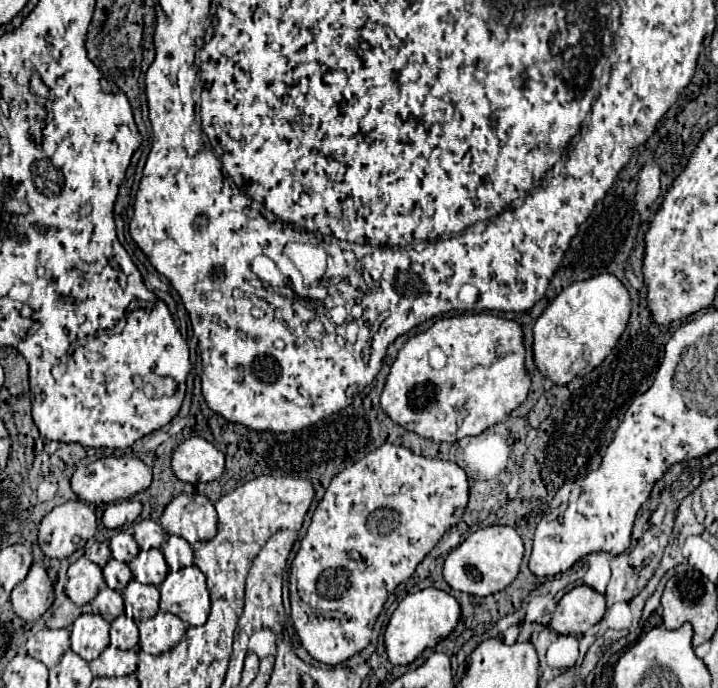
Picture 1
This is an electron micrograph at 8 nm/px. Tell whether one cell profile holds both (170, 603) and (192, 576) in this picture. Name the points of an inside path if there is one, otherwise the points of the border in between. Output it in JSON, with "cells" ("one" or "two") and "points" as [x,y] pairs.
{"cells":"one","points":[[176,592]]}

